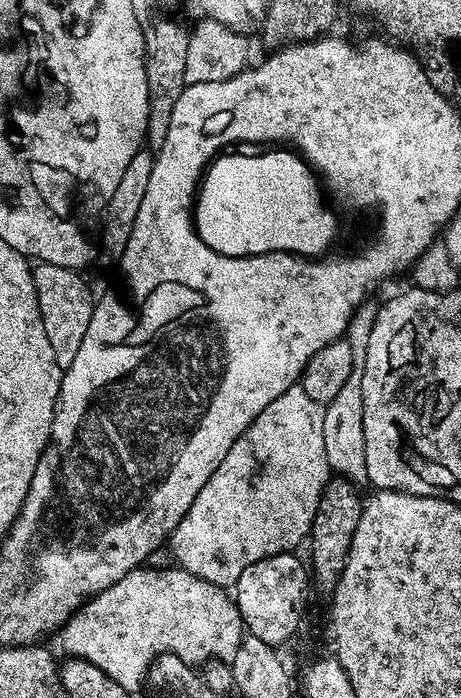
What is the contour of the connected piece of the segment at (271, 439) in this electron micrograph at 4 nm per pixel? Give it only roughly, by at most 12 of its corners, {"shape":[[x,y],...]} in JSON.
{"shape":[[278,394],[170,537],[228,590],[309,539],[324,408]]}

